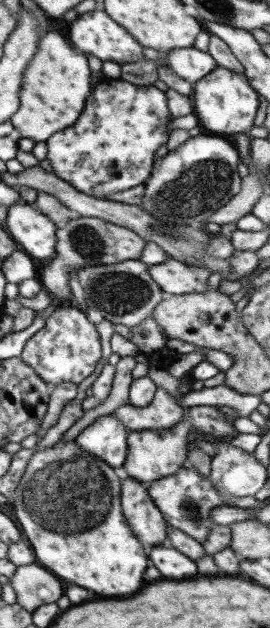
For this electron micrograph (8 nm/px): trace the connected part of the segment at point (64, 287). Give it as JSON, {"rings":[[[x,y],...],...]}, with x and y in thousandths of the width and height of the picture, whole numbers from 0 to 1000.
{"rings":[[[352,346],[263,347],[233,361],[207,366],[207,404],[211,411],[152,433],[152,459],[174,462],[189,471],[248,478],[263,465],[248,435],[281,433],[289,427],[322,422],[400,422],[463,417],[467,414],[511,414],[541,390],[541,382],[463,363],[381,349]]]}

